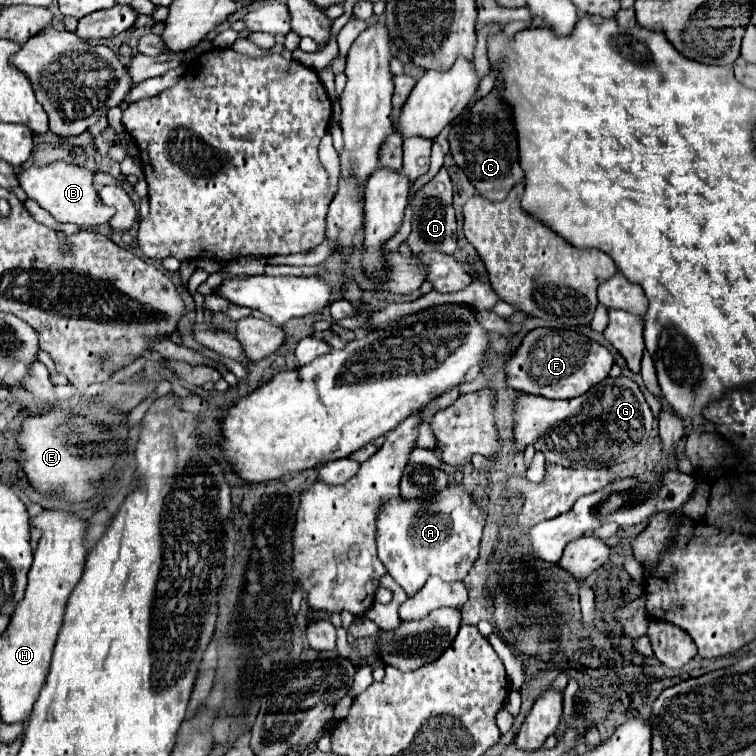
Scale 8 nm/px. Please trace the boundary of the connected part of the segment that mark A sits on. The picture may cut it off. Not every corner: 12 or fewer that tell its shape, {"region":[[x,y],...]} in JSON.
{"region":[[462,486],[390,498],[378,558],[414,596],[462,581],[486,514]]}

